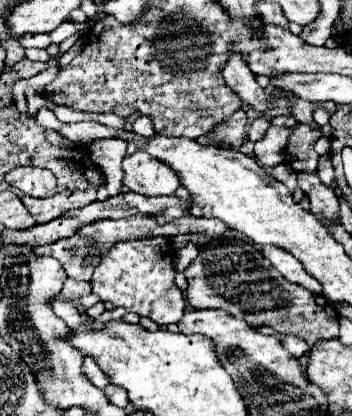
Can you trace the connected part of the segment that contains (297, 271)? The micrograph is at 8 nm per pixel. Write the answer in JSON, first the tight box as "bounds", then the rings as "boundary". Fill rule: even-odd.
{"bounds":[261,245,321,295],"boundary":[[[263,245],[261,253],[263,253],[263,257],[267,257],[271,261],[271,265],[283,277],[287,277],[287,281],[295,281],[295,283],[303,285],[305,289],[309,289],[309,291],[313,291],[317,295],[321,293],[319,283],[313,277],[309,277],[307,271],[303,271],[303,267],[299,265],[299,261],[295,261],[295,257],[291,253],[287,253],[287,251],[283,251],[283,249],[275,247],[275,245]]]}

